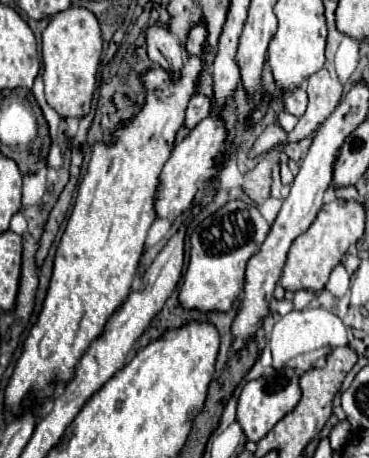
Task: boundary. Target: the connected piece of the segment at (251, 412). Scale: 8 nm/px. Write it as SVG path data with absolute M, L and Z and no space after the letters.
M282 368L270 376L262 376L256 380L250 380L238 400L238 422L242 424L242 430L248 440L258 442L264 438L278 420L282 420L288 412L296 408L300 400L300 386L298 386L298 374L292 368Z

